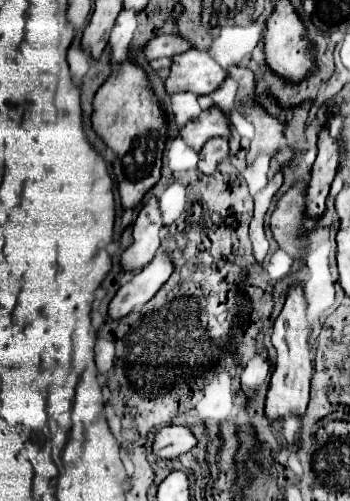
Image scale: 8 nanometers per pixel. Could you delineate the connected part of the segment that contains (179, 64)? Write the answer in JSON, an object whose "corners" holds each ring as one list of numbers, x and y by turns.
{"corners":[[191,48,179,56,173,56,171,74,165,78,165,92,193,92,197,96,211,94,227,72,203,50]]}

